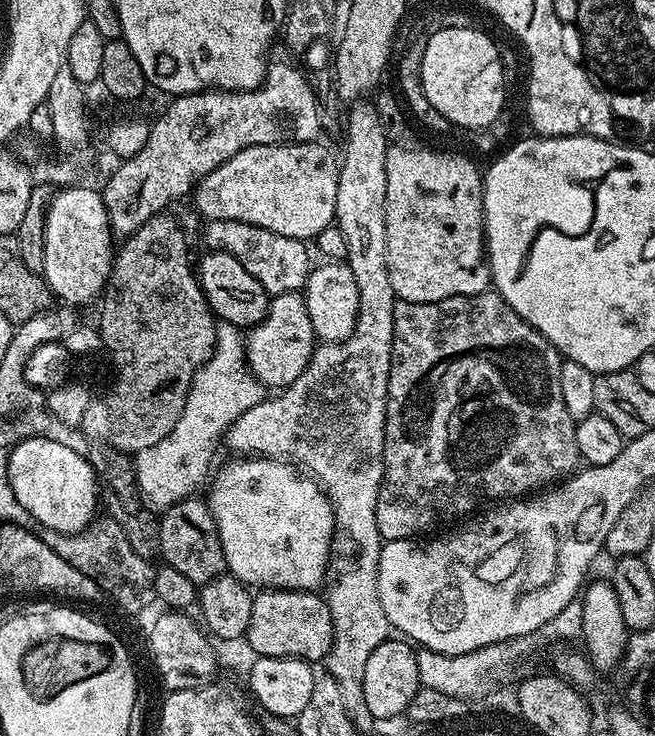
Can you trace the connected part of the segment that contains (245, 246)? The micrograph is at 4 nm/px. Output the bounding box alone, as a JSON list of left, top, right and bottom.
[204,220,310,296]

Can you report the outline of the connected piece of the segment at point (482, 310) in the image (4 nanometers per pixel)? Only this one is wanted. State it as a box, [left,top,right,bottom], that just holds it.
[376,290,577,541]

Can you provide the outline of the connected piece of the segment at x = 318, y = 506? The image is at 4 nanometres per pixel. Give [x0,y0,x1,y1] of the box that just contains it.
[206,458,336,592]

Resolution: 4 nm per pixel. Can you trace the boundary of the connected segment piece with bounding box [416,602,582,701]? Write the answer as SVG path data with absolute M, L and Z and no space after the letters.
M573 602L568 604L560 614L550 618L550 622L546 622L546 626L542 626L537 632L506 642L482 646L470 654L447 656L438 654L429 648L420 648L416 653L420 686L436 690L440 694L453 696L456 699L479 701L487 692L494 691L507 678L509 672L518 667L535 648L540 648L543 644L550 643L551 640L573 639L575 641L581 630L582 606L578 602Z

